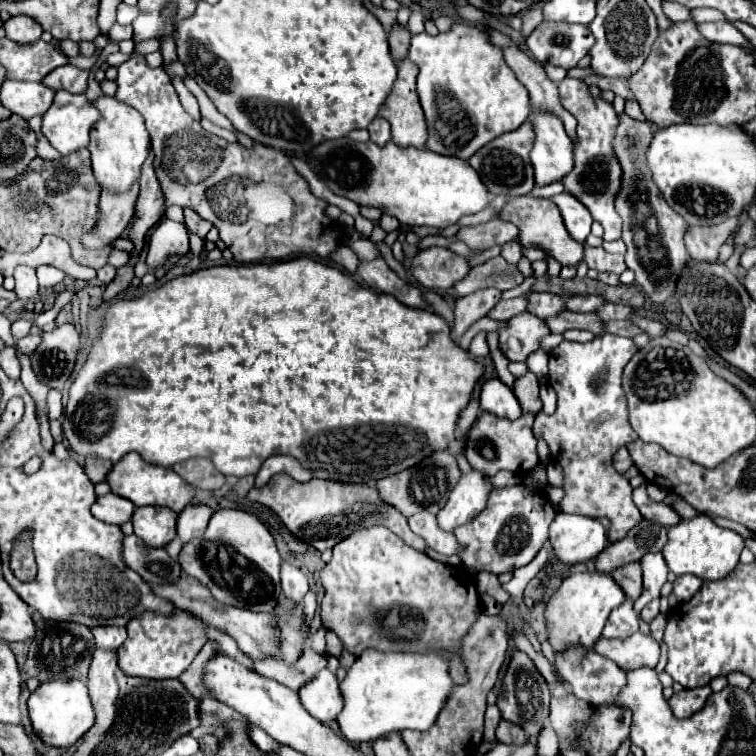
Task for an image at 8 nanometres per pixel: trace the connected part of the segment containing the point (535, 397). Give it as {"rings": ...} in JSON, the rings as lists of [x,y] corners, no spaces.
{"rings":[[[527,371],[523,377],[519,377],[513,385],[513,391],[523,407],[523,411],[539,413],[541,411],[541,399],[539,399],[539,383],[533,371]]]}

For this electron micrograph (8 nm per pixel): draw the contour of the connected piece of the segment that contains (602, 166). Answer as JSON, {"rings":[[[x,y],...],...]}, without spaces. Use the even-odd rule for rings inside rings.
{"rings":[[[565,77],[559,83],[559,101],[569,113],[573,113],[577,117],[579,127],[591,125],[591,135],[577,135],[577,141],[573,147],[575,167],[571,173],[567,173],[563,177],[565,191],[575,195],[589,209],[593,219],[603,225],[605,241],[617,241],[617,239],[621,239],[621,217],[617,215],[615,199],[617,199],[617,191],[621,191],[621,163],[613,151],[613,135],[615,135],[619,117],[617,117],[613,105],[609,105],[601,97],[597,97],[597,99],[589,97],[587,87],[579,79]]]}

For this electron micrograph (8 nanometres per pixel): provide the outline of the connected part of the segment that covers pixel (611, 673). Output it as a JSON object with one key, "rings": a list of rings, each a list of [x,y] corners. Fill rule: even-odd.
{"rings":[[[569,645],[565,647],[565,651],[555,651],[555,665],[561,679],[571,687],[571,693],[593,707],[611,705],[617,693],[621,691],[621,687],[625,685],[625,671],[619,671],[619,667],[611,659],[605,659],[595,649]]]}

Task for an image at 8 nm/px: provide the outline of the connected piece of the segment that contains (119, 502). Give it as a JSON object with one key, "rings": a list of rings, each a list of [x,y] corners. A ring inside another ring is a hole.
{"rings":[[[107,493],[97,497],[97,501],[93,503],[93,515],[105,523],[113,523],[113,525],[123,525],[125,521],[131,519],[135,511],[135,505],[129,499],[123,499],[115,493]]]}

